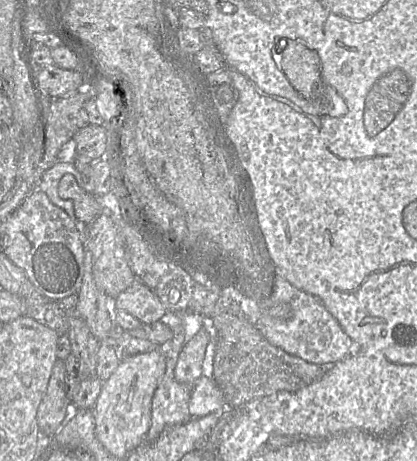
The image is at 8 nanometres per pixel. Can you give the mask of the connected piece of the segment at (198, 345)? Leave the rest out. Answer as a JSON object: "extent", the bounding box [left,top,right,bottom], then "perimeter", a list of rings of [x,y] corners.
{"extent":[174,326,210,385],"perimeter":[[[203,326],[182,348],[174,376],[182,384],[193,385],[202,376],[203,359],[210,340]]]}

